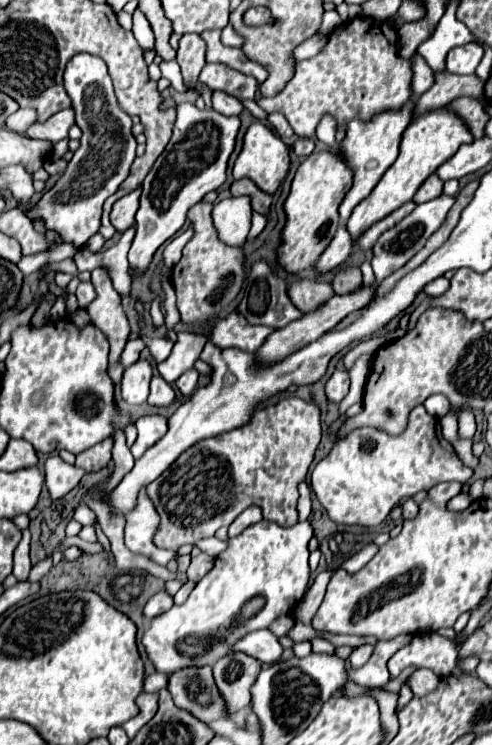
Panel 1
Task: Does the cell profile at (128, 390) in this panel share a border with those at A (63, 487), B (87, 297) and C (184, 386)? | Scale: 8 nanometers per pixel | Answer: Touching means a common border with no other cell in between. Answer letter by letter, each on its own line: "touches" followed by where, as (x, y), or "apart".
A: apart
B: apart
C: apart

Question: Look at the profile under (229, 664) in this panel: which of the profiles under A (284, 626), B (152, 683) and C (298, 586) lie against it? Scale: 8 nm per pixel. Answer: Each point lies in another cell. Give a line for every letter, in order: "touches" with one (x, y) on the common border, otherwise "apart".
A: apart
B: apart
C: touches (219, 658)

